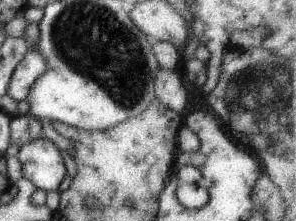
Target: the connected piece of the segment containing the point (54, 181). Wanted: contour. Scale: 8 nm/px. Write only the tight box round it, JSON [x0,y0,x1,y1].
[18,136,67,191]

